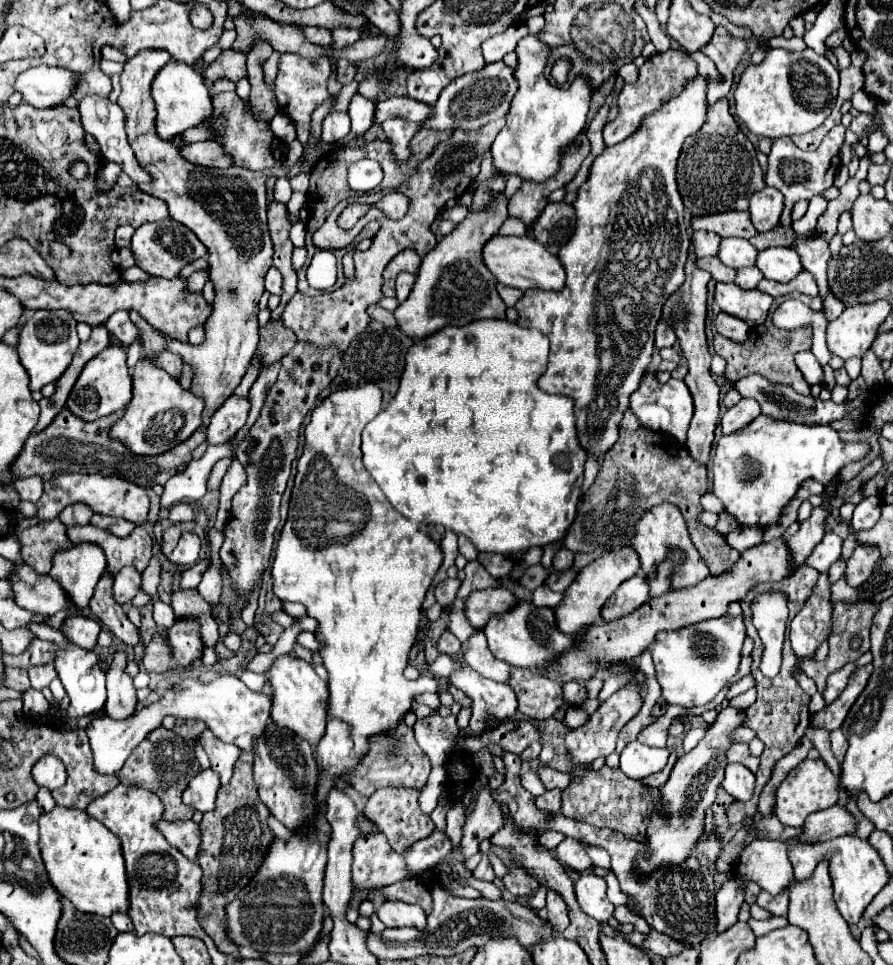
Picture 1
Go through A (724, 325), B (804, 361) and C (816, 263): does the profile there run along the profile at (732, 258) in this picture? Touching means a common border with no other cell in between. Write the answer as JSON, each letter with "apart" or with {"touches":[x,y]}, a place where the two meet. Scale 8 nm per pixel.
{"A":"apart","B":"apart","C":"apart"}

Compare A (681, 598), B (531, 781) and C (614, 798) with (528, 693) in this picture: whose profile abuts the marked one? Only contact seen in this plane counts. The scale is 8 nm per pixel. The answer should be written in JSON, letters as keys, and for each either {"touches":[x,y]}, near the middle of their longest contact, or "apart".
{"A":{"touches":[553,678]},"B":"apart","C":"apart"}

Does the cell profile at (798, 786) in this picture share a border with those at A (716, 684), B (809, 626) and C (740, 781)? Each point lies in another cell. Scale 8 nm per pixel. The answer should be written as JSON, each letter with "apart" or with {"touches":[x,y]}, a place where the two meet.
{"A":"apart","B":"apart","C":"apart"}

